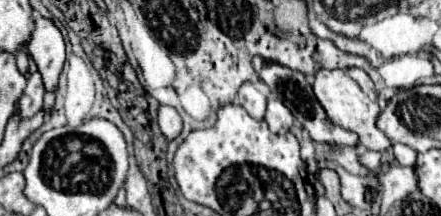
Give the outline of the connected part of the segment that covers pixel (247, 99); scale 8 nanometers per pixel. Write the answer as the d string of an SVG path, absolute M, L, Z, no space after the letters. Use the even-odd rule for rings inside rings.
M251 82L241 84L239 94L237 94L237 100L239 100L239 104L241 104L253 118L263 120L263 116L265 116L265 102L267 102L267 100L265 100L263 92L259 92Z

